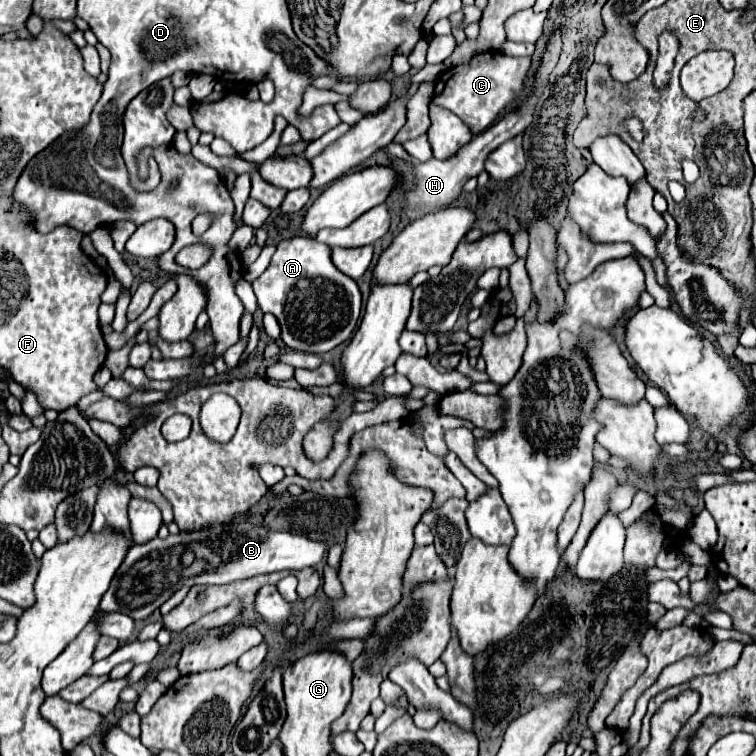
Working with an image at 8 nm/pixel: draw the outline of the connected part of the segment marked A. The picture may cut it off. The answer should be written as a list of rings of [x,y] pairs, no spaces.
[[[307,236],[281,240],[269,268],[253,282],[253,290],[259,308],[279,320],[283,342],[293,350],[309,354],[325,354],[347,342],[361,310],[357,282],[333,266],[329,246]]]

